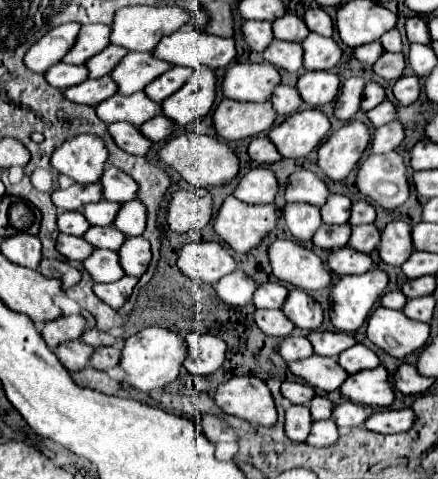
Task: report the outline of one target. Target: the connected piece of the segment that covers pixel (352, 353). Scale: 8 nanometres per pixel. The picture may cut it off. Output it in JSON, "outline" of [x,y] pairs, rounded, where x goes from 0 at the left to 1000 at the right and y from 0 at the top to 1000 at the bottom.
{"outline":[[[808,718],[804,727],[785,731],[772,743],[772,756],[795,781],[813,781],[817,772],[868,764],[868,747],[845,727],[836,727],[831,718]]]}

